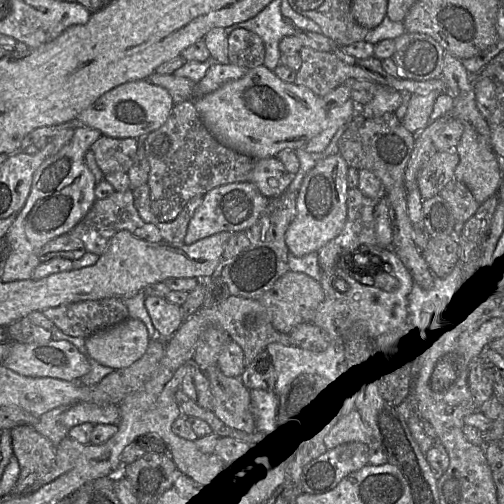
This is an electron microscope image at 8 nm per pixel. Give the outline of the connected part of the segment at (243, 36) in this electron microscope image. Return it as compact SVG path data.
M236 29L228 36L229 65L253 69L263 65L265 47L253 32Z

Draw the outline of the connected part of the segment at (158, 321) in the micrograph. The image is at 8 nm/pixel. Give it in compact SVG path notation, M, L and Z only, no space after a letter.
M146 296L145 307L156 330L157 337L168 341L184 322L181 308L164 297Z

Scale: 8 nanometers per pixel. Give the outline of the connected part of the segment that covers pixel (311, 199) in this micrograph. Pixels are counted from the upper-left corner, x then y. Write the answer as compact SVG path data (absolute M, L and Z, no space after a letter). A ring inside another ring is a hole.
M338 153L319 161L305 176L297 193L296 217L285 234L286 245L294 256L303 257L318 252L342 231L347 218L348 168Z

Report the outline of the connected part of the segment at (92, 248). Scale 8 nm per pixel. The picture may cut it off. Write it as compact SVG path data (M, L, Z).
M130 188L123 192L115 191L104 199L96 199L88 213L69 233L83 242L86 252L100 256L106 250L110 239L121 230L127 230L134 236L152 243L163 240L158 227L144 222L139 215L134 205L133 190Z

